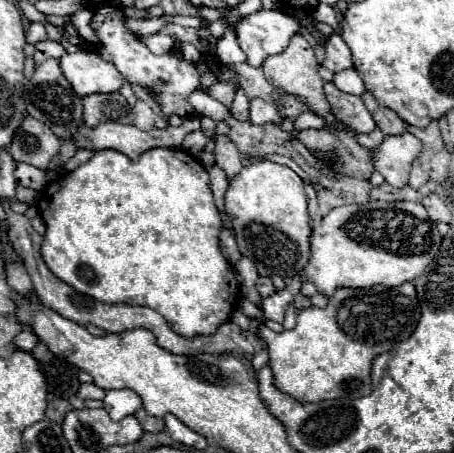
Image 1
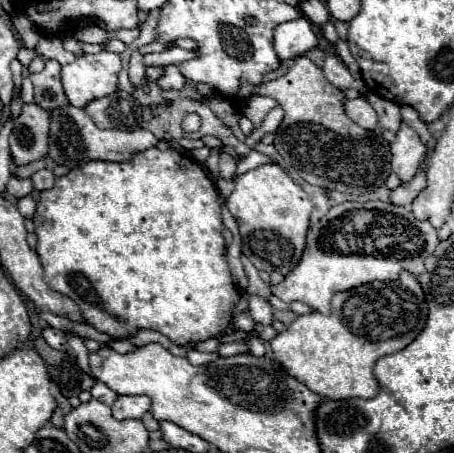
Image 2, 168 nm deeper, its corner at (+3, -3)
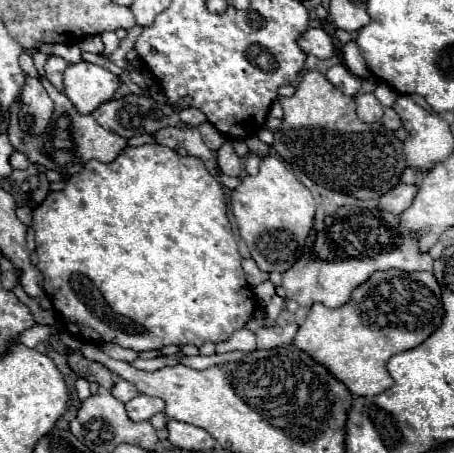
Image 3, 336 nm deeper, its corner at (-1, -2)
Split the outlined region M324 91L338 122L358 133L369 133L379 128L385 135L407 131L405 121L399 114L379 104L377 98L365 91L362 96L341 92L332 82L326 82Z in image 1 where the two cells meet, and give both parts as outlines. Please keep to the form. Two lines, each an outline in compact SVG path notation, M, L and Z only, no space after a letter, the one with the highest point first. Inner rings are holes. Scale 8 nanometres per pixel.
M332 82L325 83L324 91L328 102L330 102L333 115L342 125L348 126L358 135L372 132L377 128L373 115L365 107L361 96L341 92Z
M365 91L361 96L365 107L369 109L369 112L373 115L373 120L377 126L385 135L396 135L407 131L407 126L405 121L403 121L399 114L392 110L392 108L387 108L382 104L379 104L377 98Z

